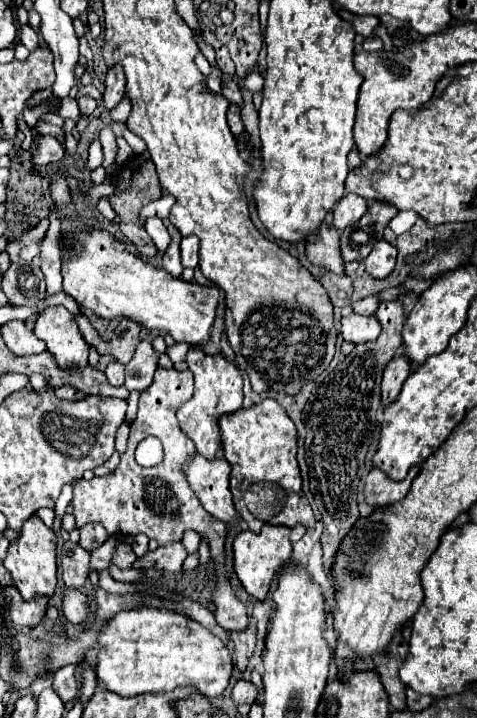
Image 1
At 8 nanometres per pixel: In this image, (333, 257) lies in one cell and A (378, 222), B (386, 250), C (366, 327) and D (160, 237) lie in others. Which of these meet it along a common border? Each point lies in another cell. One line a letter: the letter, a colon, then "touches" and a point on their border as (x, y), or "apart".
A: touches (339, 249)
B: apart
C: apart
D: apart

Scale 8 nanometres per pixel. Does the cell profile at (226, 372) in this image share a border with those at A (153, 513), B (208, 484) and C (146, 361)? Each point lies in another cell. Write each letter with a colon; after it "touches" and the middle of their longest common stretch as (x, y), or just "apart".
A: touches (181, 406)
B: touches (206, 457)
C: apart

